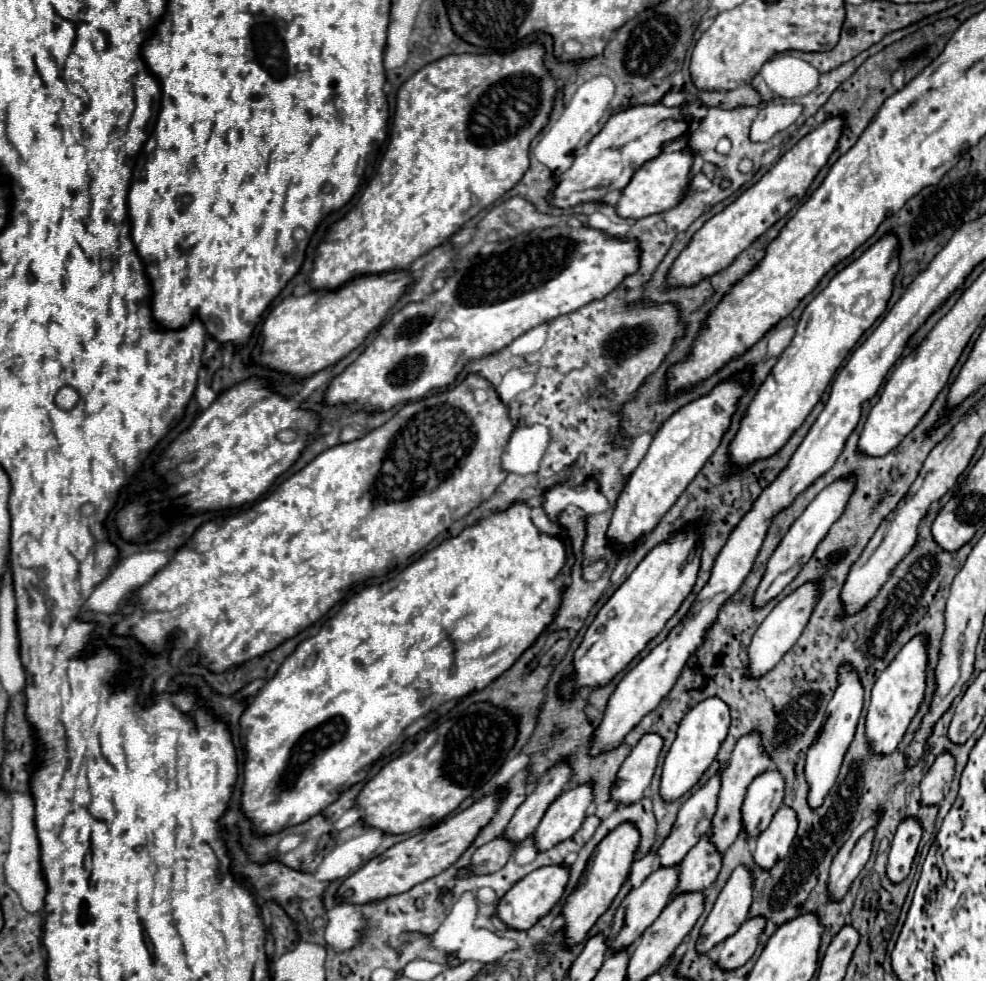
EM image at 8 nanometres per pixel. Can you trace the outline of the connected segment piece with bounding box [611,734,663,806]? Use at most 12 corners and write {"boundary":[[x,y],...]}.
{"boundary":[[645,734],[621,764],[613,802],[629,806],[651,784],[663,740]]}

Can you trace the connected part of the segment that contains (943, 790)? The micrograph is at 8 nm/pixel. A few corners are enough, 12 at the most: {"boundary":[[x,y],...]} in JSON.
{"boundary":[[949,752],[919,784],[919,802],[935,806],[943,802],[953,780],[955,760]]}

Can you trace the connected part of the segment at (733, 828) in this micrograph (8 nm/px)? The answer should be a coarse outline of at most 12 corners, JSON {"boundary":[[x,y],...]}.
{"boundary":[[759,734],[743,736],[721,772],[711,842],[725,852],[741,832],[747,786],[771,770]]}

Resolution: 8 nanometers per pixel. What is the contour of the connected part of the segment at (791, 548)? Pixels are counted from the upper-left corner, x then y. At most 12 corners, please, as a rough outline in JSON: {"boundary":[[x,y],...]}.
{"boundary":[[855,478],[833,482],[793,522],[767,562],[753,606],[799,574],[843,514]]}

